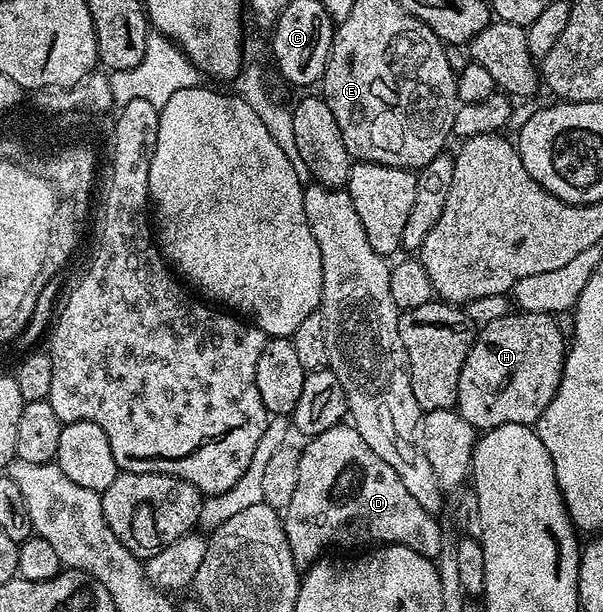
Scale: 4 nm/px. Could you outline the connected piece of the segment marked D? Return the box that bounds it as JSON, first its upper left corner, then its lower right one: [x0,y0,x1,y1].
[283,423,443,567]

